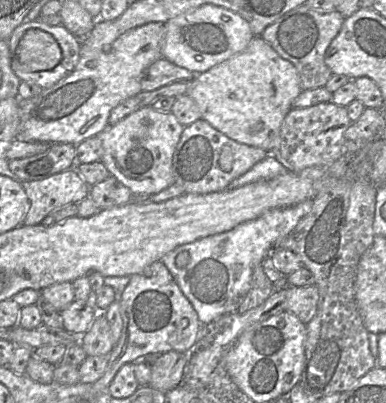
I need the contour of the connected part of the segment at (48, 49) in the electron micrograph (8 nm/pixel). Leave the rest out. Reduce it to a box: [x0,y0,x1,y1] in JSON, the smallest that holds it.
[16,29,62,72]

